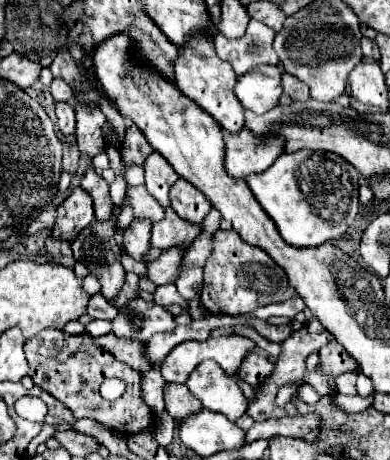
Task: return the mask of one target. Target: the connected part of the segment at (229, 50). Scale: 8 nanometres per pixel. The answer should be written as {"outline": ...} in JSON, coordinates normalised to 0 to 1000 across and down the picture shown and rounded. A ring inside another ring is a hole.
{"outline":[[[638,46],[633,72],[613,85],[582,85],[582,80],[551,80],[551,107],[556,120],[592,137],[608,163],[628,163],[633,154],[654,150],[659,141],[695,137],[710,141],[715,128],[700,111],[700,85],[705,67],[695,59],[664,50],[664,46]]]}

